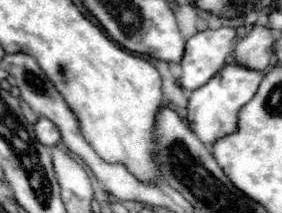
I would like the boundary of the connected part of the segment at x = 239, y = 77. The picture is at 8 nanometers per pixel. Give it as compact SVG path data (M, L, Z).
M234 59L226 61L226 65L202 87L190 93L190 103L188 103L188 123L196 137L212 145L220 135L228 135L228 131L236 131L236 111L252 99L256 93L256 87L260 85L260 79L264 79L262 71L254 71L248 67L242 67L234 63Z

